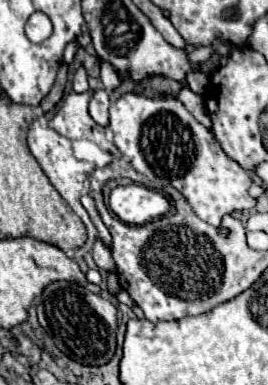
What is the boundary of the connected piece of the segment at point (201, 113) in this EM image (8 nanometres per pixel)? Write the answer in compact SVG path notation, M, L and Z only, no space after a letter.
M181 90L179 92L179 96L177 96L183 104L185 104L185 108L203 124L203 126L207 126L207 128L211 128L211 118L209 118L209 112L207 112L207 108L205 108L205 104L203 104L203 100L195 94L195 92L191 92L191 90Z

